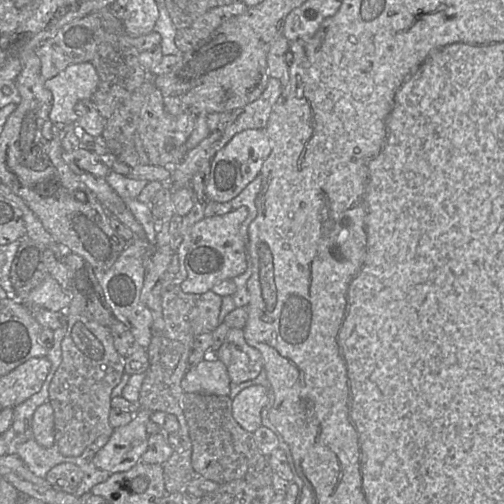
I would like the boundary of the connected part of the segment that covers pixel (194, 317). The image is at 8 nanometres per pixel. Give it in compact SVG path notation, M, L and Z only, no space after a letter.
M189 234L184 236L175 252L179 259L179 271L162 293L162 314L164 320L163 337L169 340L193 339L202 333L212 332L219 325L218 318L221 311L222 296L212 290L202 294L185 293L181 289L181 283L187 277L185 258L190 246Z

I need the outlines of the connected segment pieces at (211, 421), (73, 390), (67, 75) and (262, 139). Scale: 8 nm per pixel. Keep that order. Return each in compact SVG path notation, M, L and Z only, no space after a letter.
M184 392L181 408L191 441L191 466L198 477L216 484L243 479L248 468L263 456L253 434L245 431L233 418L232 399L200 393Z
M67 314L66 324L66 333L61 342L61 363L50 383L48 396L54 412L55 445L63 456L77 457L99 436L112 434L114 429L109 424L111 392L119 384L125 371L109 327L80 315Z
M91 62L71 64L56 76L44 81L44 86L52 94L52 107L49 119L62 125L75 123L76 104L91 99L99 83L98 73Z
M247 129L235 134L211 160L209 178L205 186L206 200L230 202L260 174L270 152L270 141L264 129Z

